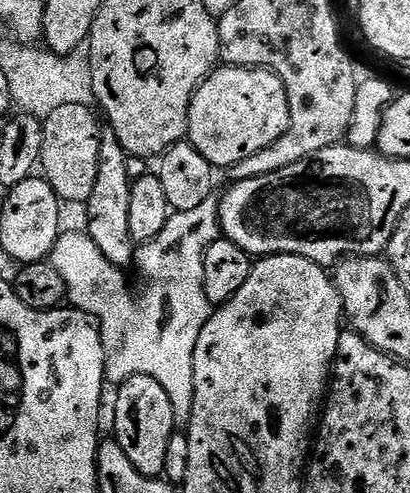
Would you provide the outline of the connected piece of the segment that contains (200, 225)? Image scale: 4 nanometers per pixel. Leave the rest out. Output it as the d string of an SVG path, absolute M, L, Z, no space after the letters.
M210 197L196 209L173 211L159 235L136 252L137 299L125 280L126 272L107 259L88 233L80 235L77 231L67 231L58 236L51 262L55 269L59 269L59 277L63 277L68 302L89 316L101 334L106 380L110 384L120 385L132 375L155 377L155 381L159 381L171 397L174 424L181 429L188 428L195 405L195 345L211 314L211 305L203 289L203 261L207 249L211 249L214 241L223 235L218 200Z

